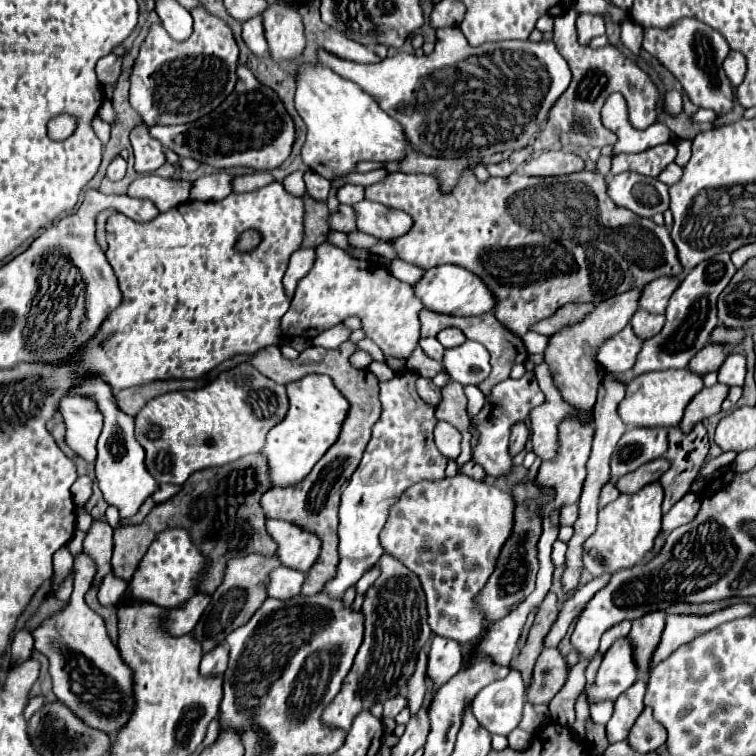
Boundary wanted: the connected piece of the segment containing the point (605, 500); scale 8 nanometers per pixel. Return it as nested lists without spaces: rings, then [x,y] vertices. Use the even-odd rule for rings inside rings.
[[[611,480],[609,484],[605,484],[605,488],[603,488],[603,492],[601,492],[601,500],[599,500],[599,506],[607,506],[609,502],[613,502],[617,496],[619,496],[621,492],[617,490],[617,486],[615,486],[615,482]]]

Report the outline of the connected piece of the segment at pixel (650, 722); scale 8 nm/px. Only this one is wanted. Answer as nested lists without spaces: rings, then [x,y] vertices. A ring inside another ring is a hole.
[[[647,706],[629,732],[629,744],[639,752],[647,754],[665,744],[665,728],[653,718],[653,710]]]

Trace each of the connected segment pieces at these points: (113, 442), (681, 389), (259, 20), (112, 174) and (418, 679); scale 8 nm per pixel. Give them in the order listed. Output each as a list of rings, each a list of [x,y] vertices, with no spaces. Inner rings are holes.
[[[99,378],[81,382],[81,386],[75,388],[75,394],[93,396],[97,400],[99,410],[105,416],[103,432],[101,432],[99,442],[97,442],[95,476],[97,476],[99,488],[105,496],[105,502],[109,506],[115,506],[119,510],[121,520],[125,520],[125,518],[137,514],[139,506],[149,496],[153,496],[153,492],[157,492],[157,488],[159,488],[159,484],[153,480],[153,476],[149,476],[149,472],[145,468],[145,450],[139,446],[139,442],[133,436],[133,416],[127,416],[117,408],[111,386],[105,384],[103,380],[99,380]]]
[[[689,368],[683,370],[659,370],[635,376],[627,382],[625,398],[619,404],[619,416],[627,426],[677,426],[685,414],[687,404],[691,398],[703,388],[703,376],[691,372]]]
[[[253,16],[243,24],[243,40],[255,56],[263,56],[267,52],[267,40],[263,34],[263,16]]]
[[[118,155],[107,168],[107,178],[109,180],[121,180],[125,176],[127,170],[127,162]]]
[[[425,644],[425,648],[421,650],[419,654],[419,660],[417,660],[417,670],[413,674],[413,678],[409,680],[407,684],[407,702],[409,702],[409,712],[411,716],[417,716],[417,708],[423,704],[423,698],[425,698],[425,666],[427,666],[427,652],[429,652],[429,644]]]

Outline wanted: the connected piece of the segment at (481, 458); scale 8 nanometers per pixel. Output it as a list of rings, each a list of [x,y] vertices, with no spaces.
[[[525,372],[519,380],[503,380],[501,384],[497,384],[493,390],[491,390],[491,396],[485,398],[485,406],[483,410],[471,418],[475,424],[477,424],[477,430],[481,434],[479,438],[479,444],[473,448],[473,462],[481,464],[485,468],[485,472],[493,478],[501,478],[501,476],[507,476],[511,474],[513,470],[513,458],[507,450],[507,442],[509,442],[509,430],[515,422],[519,420],[525,420],[529,416],[529,412],[543,404],[545,402],[545,394],[541,392],[539,384],[537,384],[537,378],[533,372]]]

